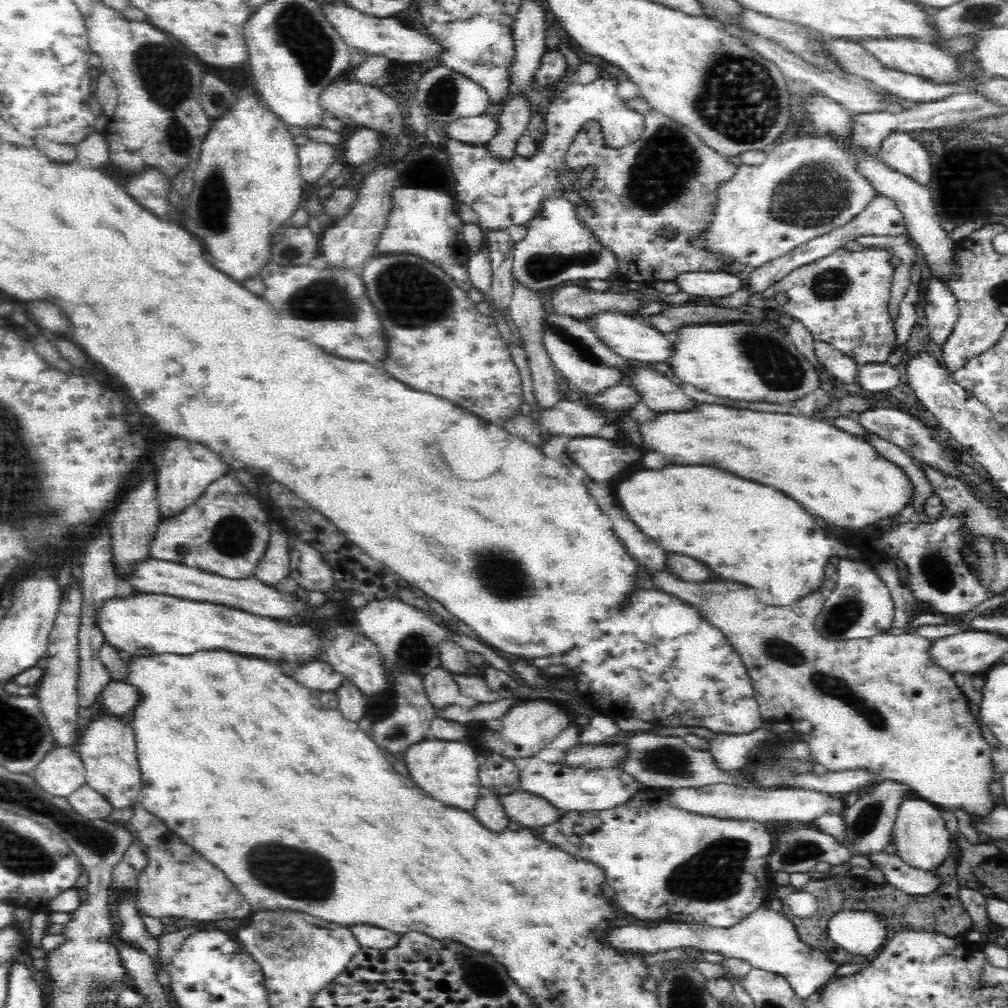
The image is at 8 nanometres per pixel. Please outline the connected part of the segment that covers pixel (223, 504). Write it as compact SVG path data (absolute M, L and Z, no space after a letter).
M229 473L214 480L200 495L196 504L186 507L182 514L161 519L157 534L150 543L149 553L154 559L177 562L231 579L243 579L254 574L258 561L269 546L269 536L270 522L268 516L262 512L260 502L248 492L244 484L236 480L236 476L230 476Z

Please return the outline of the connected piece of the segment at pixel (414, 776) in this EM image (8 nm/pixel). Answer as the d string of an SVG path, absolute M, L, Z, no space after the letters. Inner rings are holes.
M426 738L410 745L404 754L411 779L432 798L440 800L443 804L464 808L466 811L476 806L481 793L484 792L479 783L479 758L474 748L464 740L445 741Z

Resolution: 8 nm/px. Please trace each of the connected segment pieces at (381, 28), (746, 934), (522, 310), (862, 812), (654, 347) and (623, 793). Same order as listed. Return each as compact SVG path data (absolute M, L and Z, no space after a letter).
M320 2L322 14L327 17L331 27L338 31L338 36L354 48L364 50L365 54L382 54L390 60L402 60L402 62L440 62L442 47L438 46L438 39L430 39L430 35L416 28L409 28L392 19L378 19L376 16L368 16L358 9L346 4L328 4Z
M770 908L756 910L730 928L694 923L661 923L657 927L628 923L626 926L614 927L613 931L606 931L605 944L609 944L610 948L645 952L646 955L690 946L701 951L718 952L726 958L741 958L754 968L782 975L794 993L804 999L814 992L820 992L826 984L834 980L832 976L838 968L836 963L831 961L831 954L816 952L823 949L814 949L802 942L794 924L781 912L773 912Z
M513 281L513 297L510 302L509 311L514 320L514 324L519 330L520 345L524 348L530 371L532 371L532 381L534 386L534 396L537 400L539 409L547 409L560 402L563 397L558 390L558 371L552 360L548 356L547 350L543 345L543 318L546 316L544 304L540 301L540 295L534 289L528 288L528 285Z
M881 779L874 784L872 793L861 793L859 799L843 812L846 825L846 845L852 855L872 855L886 852L893 842L892 832L898 807L913 794L913 789L897 780Z
M600 311L597 314L588 315L585 320L597 329L597 335L601 341L614 352L626 359L646 363L669 363L676 335L668 331L656 330L648 323L644 323L632 313L625 314L616 311Z
M529 757L521 765L519 790L537 794L549 801L561 812L601 811L620 807L629 802L638 791L644 790L644 784L634 780L633 776L612 767L605 770L590 770L590 767L566 767L562 763L550 764L538 757Z

